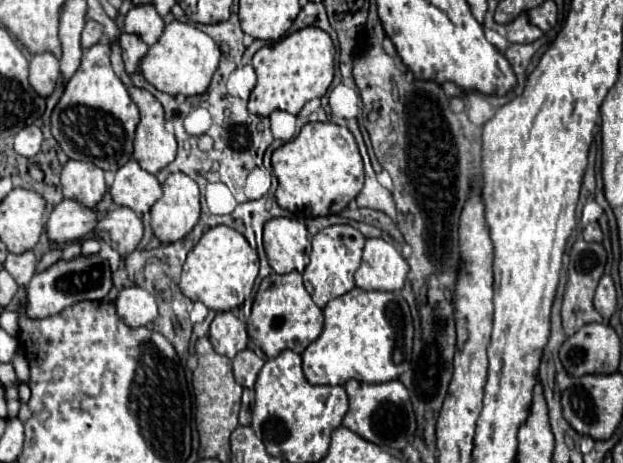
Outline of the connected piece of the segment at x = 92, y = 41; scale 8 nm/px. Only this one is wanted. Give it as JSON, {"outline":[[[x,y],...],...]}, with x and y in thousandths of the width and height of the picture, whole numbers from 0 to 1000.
{"outline":[[[138,45],[138,58],[132,67],[132,102],[144,106],[148,97],[154,97],[157,89],[164,89],[167,76],[167,58],[154,45]]]}

